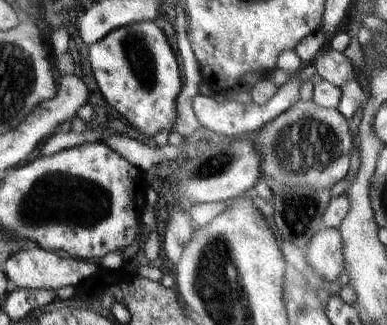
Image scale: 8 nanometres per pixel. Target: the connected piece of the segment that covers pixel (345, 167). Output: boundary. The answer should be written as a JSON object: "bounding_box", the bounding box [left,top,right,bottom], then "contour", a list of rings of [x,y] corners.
{"bounding_box":[252,99,353,191],"contour":[[[299,99],[289,110],[269,121],[256,135],[252,136],[253,150],[259,155],[262,178],[271,179],[277,187],[309,187],[328,191],[346,178],[349,170],[353,138],[346,118],[337,109],[320,107],[311,101]]]}

